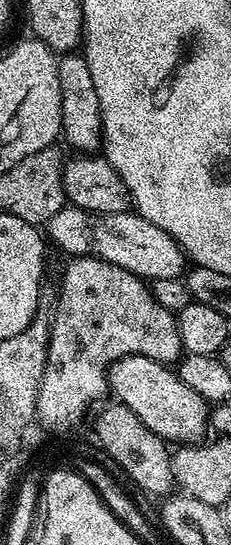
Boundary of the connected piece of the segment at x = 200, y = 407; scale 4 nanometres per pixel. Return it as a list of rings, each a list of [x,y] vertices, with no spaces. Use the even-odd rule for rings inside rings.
[[[127,356],[109,368],[108,386],[111,395],[119,403],[134,410],[134,414],[142,418],[146,427],[154,430],[154,434],[166,442],[176,446],[194,444],[203,441],[206,436],[204,431],[209,431],[208,401],[202,398],[202,394],[194,394],[194,390],[182,382],[179,371],[173,370],[169,365],[159,364],[145,356]]]

